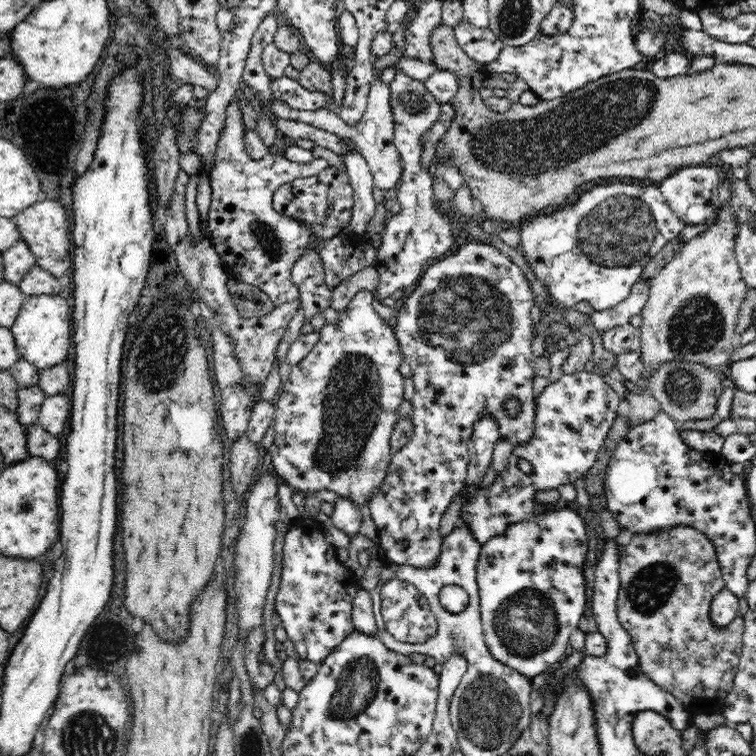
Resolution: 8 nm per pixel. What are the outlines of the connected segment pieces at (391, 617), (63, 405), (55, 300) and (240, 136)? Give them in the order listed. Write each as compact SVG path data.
M388 580L381 588L381 614L385 628L396 641L416 644L432 638L438 629L438 621L429 608L427 598L410 582Z
M55 394L45 397L42 403L38 421L42 427L52 435L58 435L68 424L71 412L70 396L64 394Z
M40 294L40 296L26 298L18 313L18 318L10 328L20 358L26 359L38 370L64 363L68 358L68 350L70 350L73 336L71 316L72 308L64 295Z
M233 98L226 106L224 134L218 142L216 153L212 154L214 162L204 170L210 178L212 189L207 218L207 238L220 255L229 276L258 287L268 294L277 307L300 298L291 272L294 263L310 248L312 229L274 210L273 194L287 182L318 174L329 165L322 158L314 158L308 164L298 164L277 151L271 151L261 159L252 159L245 150L245 128L239 100Z

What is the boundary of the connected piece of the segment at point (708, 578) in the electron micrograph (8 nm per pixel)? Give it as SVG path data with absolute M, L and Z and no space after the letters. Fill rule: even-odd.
M676 526L652 534L635 534L619 561L621 587L617 598L617 618L628 631L638 653L638 671L660 688L670 691L688 706L698 706L698 714L717 712L732 690L743 646L744 619L736 617L725 628L716 628L710 619L711 602L726 586L713 543L692 526Z

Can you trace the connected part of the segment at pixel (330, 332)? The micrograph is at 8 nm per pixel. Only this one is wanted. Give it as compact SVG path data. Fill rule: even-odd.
M360 290L354 298L348 303L344 310L339 311L339 319L334 324L325 324L320 330L320 338L314 345L314 348L291 369L288 381L281 386L278 400L275 404L275 417L273 422L275 437L273 444L269 448L271 454L271 463L274 466L274 474L285 482L286 485L292 486L298 493L314 494L321 490L335 492L338 496L348 498L348 501L360 507L364 515L367 514L371 498L374 497L381 485L385 482L388 466L392 460L392 449L390 448L390 436L392 430L398 422L398 408L404 402L404 389L407 383L406 378L400 373L400 364L404 360L404 355L398 339L394 334L393 326L384 321L376 310L372 307L373 293L369 290Z

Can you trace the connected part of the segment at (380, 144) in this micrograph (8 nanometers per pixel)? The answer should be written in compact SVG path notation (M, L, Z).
M376 78L372 82L366 110L362 120L356 126L350 126L336 120L333 110L328 108L319 108L313 111L296 110L285 102L274 100L271 102L271 109L275 117L305 122L321 130L326 130L326 132L333 132L344 140L352 141L354 145L358 146L361 155L369 166L372 177L374 177L374 186L383 189L384 192L398 186L403 169L400 167L400 153L394 145L394 113L392 113L392 107L390 107L390 87L380 78Z

